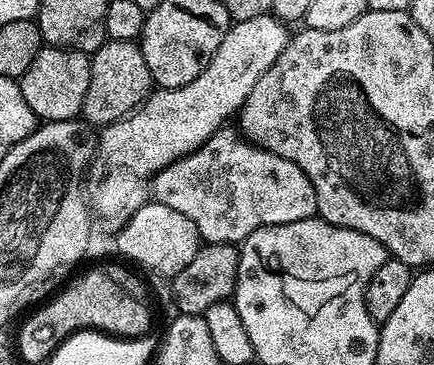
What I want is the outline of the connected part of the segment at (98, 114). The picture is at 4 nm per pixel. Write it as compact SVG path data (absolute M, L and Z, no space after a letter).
M104 41L103 45L90 54L89 91L85 91L82 120L92 127L111 125L128 117L142 106L153 89L149 67L145 63L142 48L133 41Z

